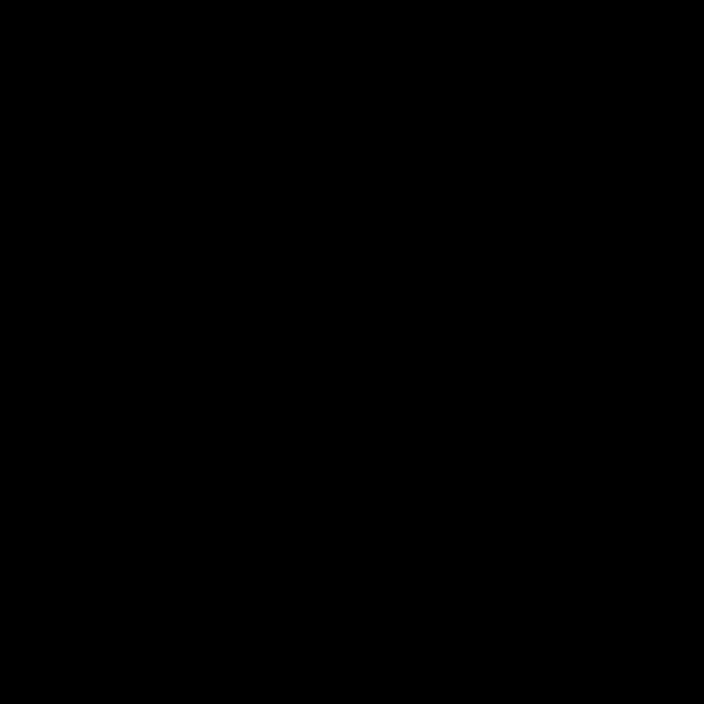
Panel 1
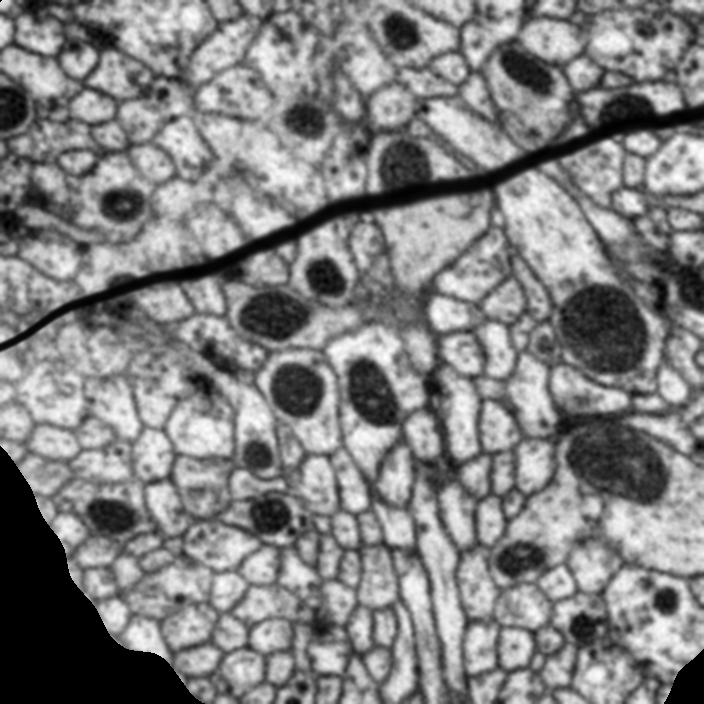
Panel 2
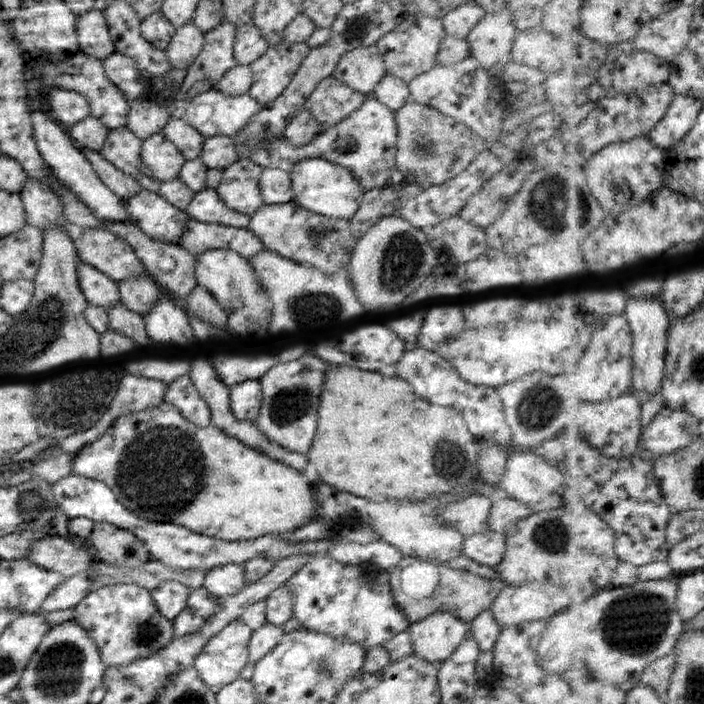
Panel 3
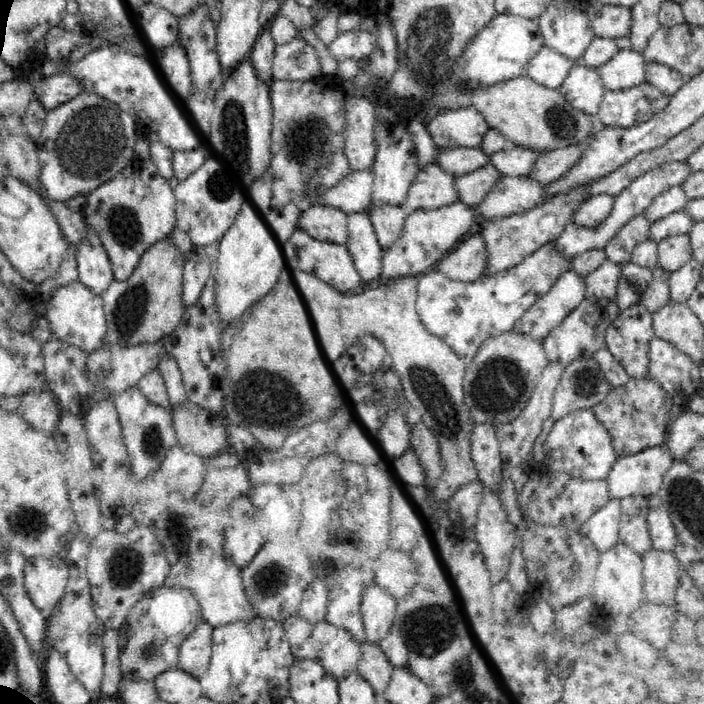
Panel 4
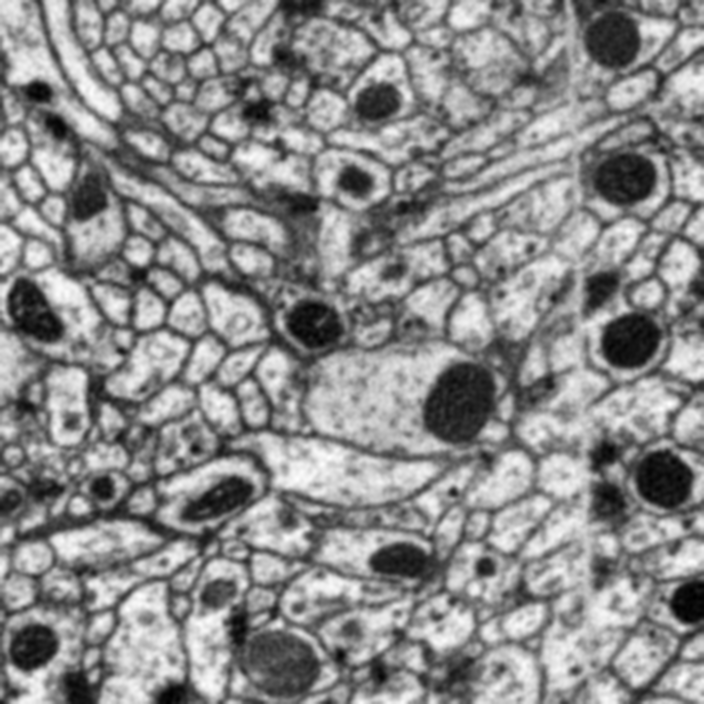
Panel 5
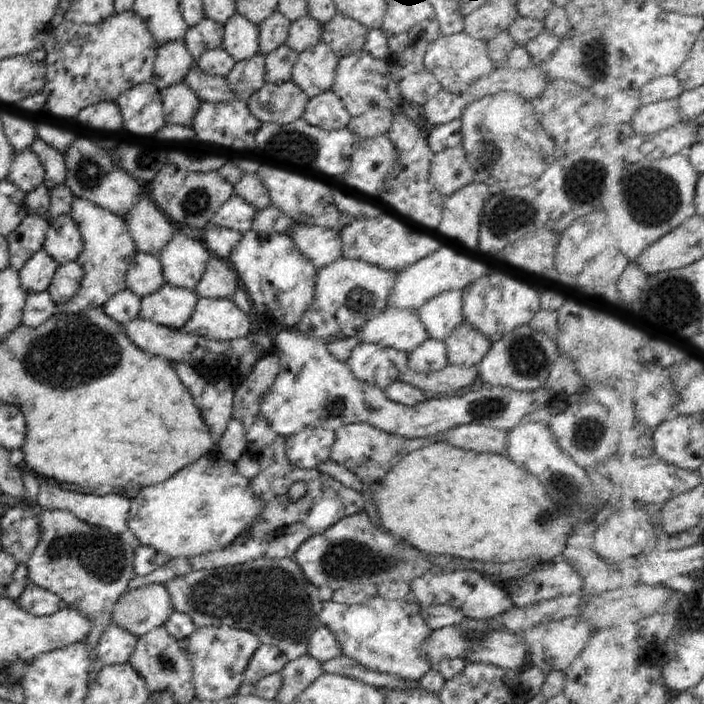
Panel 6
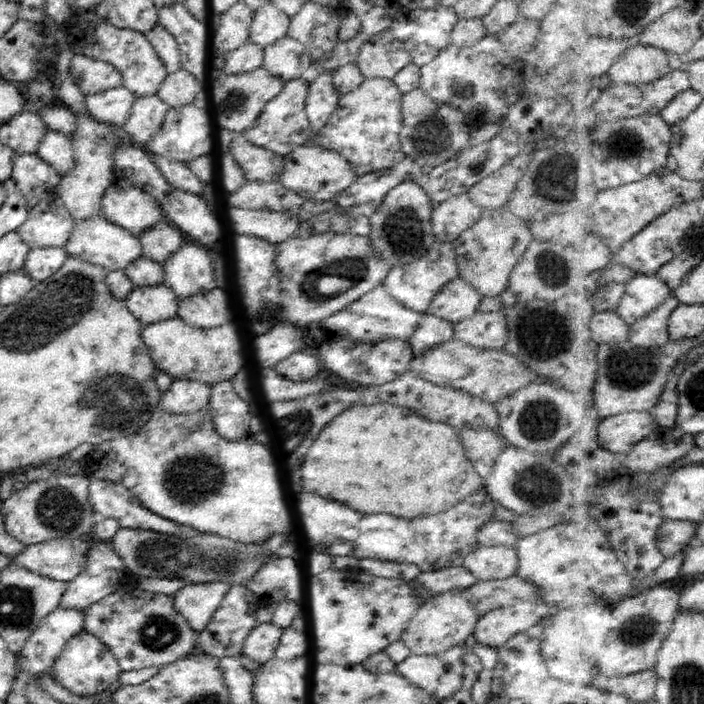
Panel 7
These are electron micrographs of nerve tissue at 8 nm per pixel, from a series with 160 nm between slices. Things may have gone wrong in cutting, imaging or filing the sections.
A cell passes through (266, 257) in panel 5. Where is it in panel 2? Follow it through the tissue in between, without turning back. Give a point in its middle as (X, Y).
(423, 436)

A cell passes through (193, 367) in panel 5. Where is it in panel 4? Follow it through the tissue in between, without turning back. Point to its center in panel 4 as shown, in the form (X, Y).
(386, 221)

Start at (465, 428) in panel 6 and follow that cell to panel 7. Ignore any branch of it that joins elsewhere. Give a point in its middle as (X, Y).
(483, 446)

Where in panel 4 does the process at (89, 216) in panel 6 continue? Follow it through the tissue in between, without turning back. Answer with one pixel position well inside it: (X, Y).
(513, 161)

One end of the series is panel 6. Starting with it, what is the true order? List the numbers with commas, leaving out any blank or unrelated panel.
6, 7, 3, 2, 4, 5

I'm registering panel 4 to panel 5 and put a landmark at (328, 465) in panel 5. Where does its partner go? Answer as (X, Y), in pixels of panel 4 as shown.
(257, 259)

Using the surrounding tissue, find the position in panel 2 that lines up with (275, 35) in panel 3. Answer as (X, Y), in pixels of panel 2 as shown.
(194, 576)

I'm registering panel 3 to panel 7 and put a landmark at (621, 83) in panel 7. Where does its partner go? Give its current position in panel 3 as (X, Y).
(609, 94)

